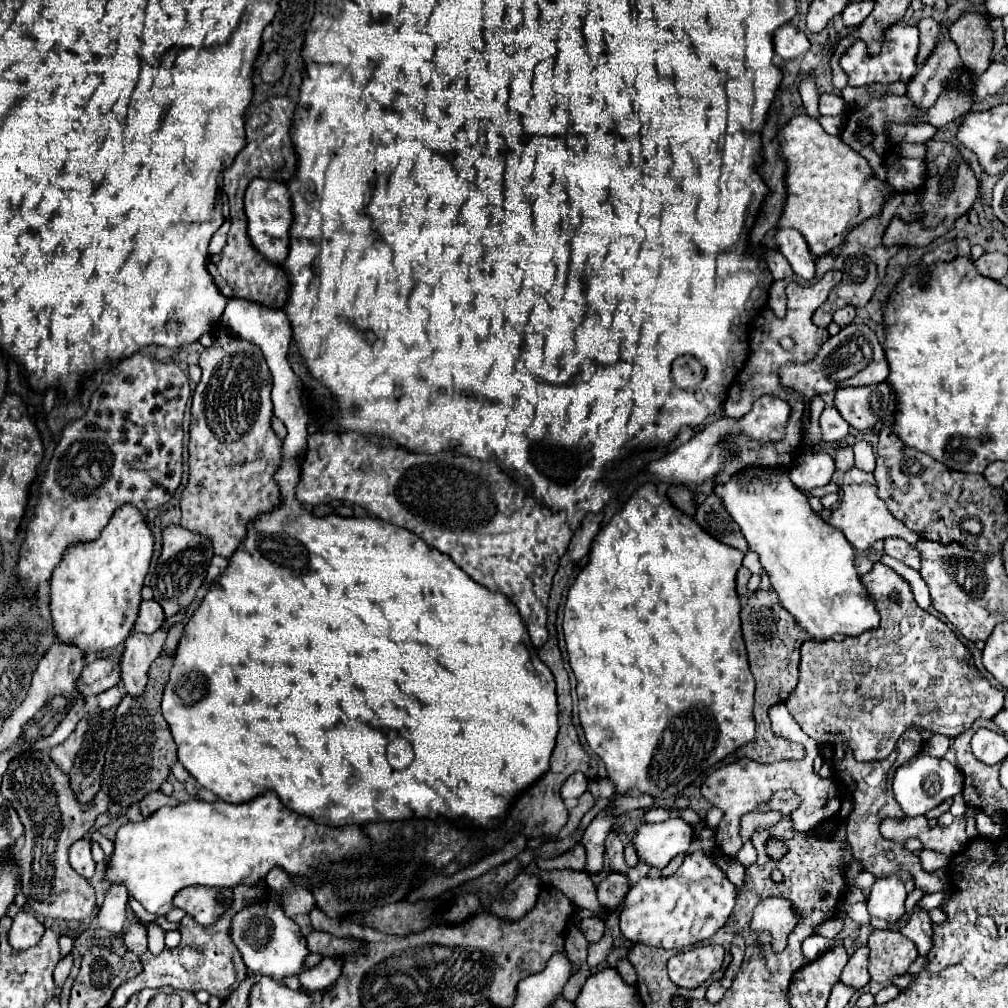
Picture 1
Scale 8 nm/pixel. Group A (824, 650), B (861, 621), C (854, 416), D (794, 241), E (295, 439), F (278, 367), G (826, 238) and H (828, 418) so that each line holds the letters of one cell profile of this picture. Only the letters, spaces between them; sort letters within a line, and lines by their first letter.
A
B
C
D
E F
G
H

